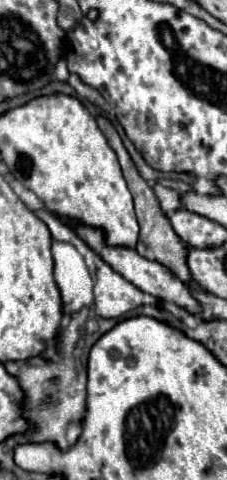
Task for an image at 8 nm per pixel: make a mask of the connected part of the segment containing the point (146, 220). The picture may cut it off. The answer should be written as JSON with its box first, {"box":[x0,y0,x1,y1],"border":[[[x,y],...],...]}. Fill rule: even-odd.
{"box":[97,117,199,289],"border":[[[97,117],[97,123],[99,123],[99,129],[103,131],[103,135],[107,137],[111,149],[113,149],[113,151],[117,153],[117,157],[119,157],[119,165],[121,165],[121,169],[123,169],[123,177],[125,177],[127,187],[129,187],[129,191],[131,191],[131,195],[133,195],[133,201],[135,201],[135,215],[137,215],[137,223],[139,223],[139,241],[137,241],[137,247],[135,247],[137,253],[143,255],[143,257],[147,257],[147,259],[151,259],[151,261],[157,261],[157,263],[165,265],[165,267],[167,267],[169,271],[173,271],[181,281],[191,283],[195,289],[199,289],[199,285],[193,281],[193,277],[191,277],[191,273],[189,273],[189,269],[187,269],[187,247],[185,247],[185,243],[175,235],[175,231],[173,231],[167,215],[165,215],[165,213],[161,211],[161,207],[159,207],[159,201],[157,201],[157,197],[155,197],[153,189],[147,185],[147,181],[145,181],[145,179],[139,175],[139,171],[135,169],[135,165],[133,165],[133,161],[131,161],[131,157],[129,157],[129,153],[127,153],[127,149],[125,149],[125,145],[123,145],[119,133],[117,133],[115,127],[111,125],[111,121],[105,119],[105,117]]]}

